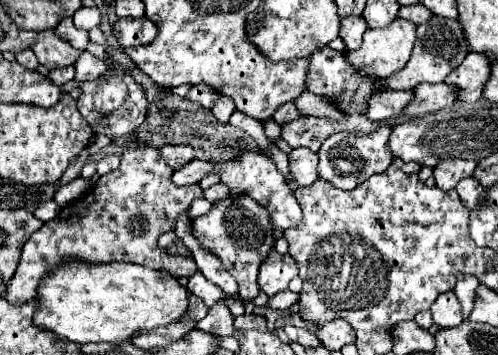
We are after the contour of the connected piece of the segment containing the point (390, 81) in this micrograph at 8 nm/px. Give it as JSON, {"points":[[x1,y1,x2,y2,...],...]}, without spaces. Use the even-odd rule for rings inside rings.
{"points":[[431,16,431,20,427,20,427,24,417,26,413,54,411,54,409,62,405,64,405,68,391,74,391,78,381,78,379,82,375,82,375,92,377,90,413,90,419,82,431,82,431,84,443,82,445,76,461,64,461,60,467,56,467,52,469,52,469,48,463,38,461,24,457,20]]}

